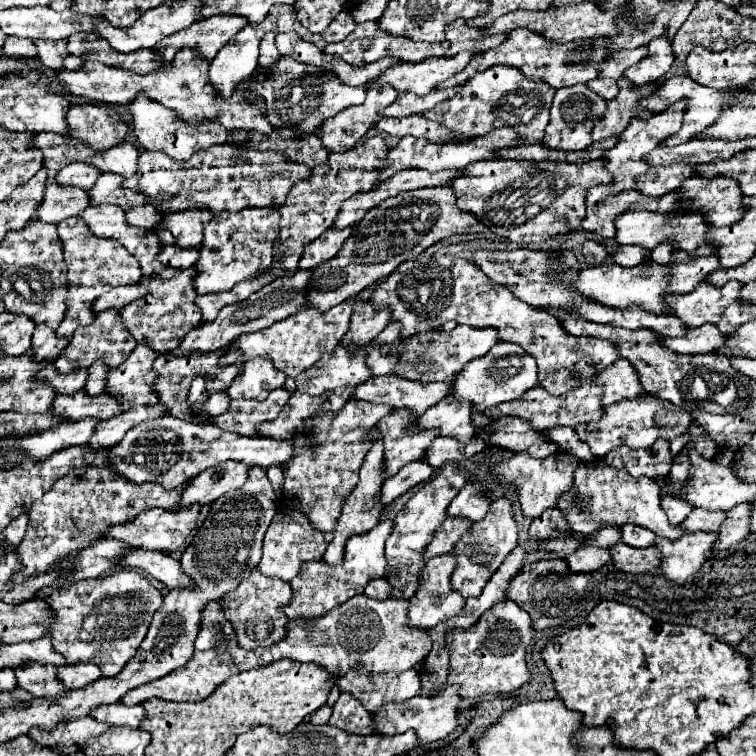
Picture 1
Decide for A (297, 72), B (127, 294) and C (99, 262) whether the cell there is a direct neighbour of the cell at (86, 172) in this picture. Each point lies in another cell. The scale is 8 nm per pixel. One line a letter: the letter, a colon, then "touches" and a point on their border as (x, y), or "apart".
A: apart
B: apart
C: apart

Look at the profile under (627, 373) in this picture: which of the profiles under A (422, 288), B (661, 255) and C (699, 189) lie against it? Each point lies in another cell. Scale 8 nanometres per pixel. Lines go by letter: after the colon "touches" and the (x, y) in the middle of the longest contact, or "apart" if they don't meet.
A: touches (609, 365)
B: apart
C: apart

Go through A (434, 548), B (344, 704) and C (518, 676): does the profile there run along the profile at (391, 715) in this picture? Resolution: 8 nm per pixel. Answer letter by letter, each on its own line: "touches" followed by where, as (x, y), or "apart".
A: apart
B: touches (375, 722)
C: touches (458, 690)

